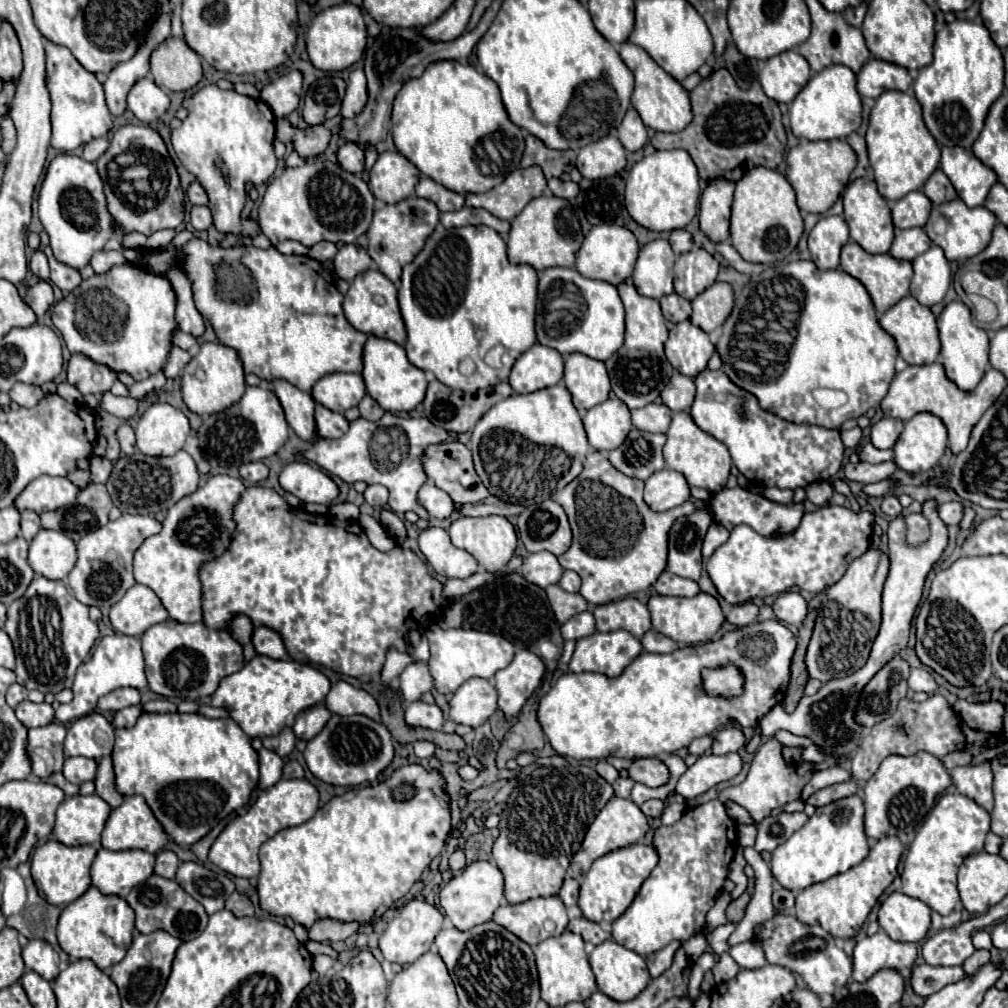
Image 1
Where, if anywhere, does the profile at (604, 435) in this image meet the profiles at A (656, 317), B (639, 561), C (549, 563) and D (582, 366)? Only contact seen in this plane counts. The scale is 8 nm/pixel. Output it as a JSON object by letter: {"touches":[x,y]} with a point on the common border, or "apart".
{"A":{"touches":[624,403]},"B":{"touches":[599,450]},"C":"apart","D":{"touches":[595,405]}}

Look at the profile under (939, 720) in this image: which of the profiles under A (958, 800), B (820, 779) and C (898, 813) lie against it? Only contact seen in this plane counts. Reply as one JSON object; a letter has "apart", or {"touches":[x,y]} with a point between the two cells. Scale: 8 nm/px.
{"A":"apart","B":{"touches":[850,773]},"C":{"touches":[902,755]}}

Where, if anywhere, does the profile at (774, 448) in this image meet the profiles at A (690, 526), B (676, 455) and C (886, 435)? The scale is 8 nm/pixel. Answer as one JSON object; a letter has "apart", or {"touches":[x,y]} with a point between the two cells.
{"A":"apart","B":{"touches":[711,436]},"C":"apart"}

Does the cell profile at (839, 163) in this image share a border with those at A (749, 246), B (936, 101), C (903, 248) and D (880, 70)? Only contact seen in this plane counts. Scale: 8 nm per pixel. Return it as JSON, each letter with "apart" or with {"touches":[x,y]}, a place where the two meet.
{"A":{"touches":[795,193]},"B":"apart","C":"apart","D":"apart"}

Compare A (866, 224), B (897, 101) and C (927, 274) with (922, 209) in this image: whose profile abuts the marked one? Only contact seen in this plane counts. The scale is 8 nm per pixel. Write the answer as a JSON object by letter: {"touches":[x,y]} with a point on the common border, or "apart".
{"A":{"touches":[891,217]},"B":{"touches":[905,195]},"C":"apart"}

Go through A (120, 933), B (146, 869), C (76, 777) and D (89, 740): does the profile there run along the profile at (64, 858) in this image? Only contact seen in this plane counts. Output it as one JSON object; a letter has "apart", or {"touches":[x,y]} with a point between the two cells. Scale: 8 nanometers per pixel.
{"A":{"touches":[77,897]},"B":{"touches":[90,867]},"C":"apart","D":"apart"}

